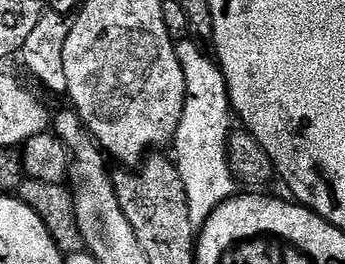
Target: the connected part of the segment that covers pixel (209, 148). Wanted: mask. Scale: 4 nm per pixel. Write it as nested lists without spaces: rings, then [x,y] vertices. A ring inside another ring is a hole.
[[[191,40],[176,42],[176,59],[182,64],[186,78],[186,96],[182,108],[182,120],[176,137],[170,143],[171,153],[182,176],[182,188],[186,188],[190,220],[193,227],[203,227],[205,220],[227,198],[237,193],[238,183],[228,167],[228,136],[234,122],[232,102],[228,98],[228,85],[219,65],[208,58],[203,49]],[[229,125],[229,126],[228,126]],[[176,153],[176,154],[175,154]]]

